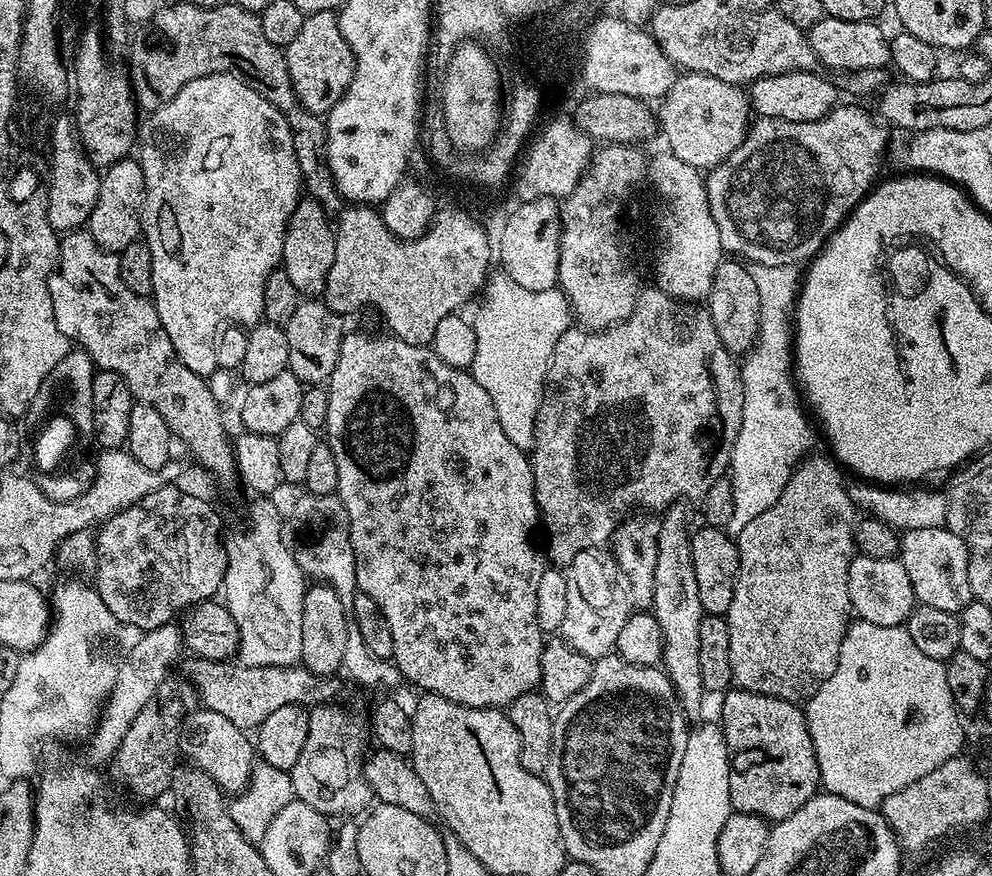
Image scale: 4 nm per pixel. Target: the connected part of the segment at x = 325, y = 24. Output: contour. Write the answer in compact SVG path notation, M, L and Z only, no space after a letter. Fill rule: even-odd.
M335 11L307 13L294 41L284 48L284 57L294 94L306 110L317 114L327 114L344 97L354 78L356 59L342 38L340 17Z

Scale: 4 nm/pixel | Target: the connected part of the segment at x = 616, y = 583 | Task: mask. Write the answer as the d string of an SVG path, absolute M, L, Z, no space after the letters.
M607 547L582 550L582 554L574 554L574 558L566 565L564 572L566 580L566 614L558 631L559 639L565 640L578 654L582 654L593 662L601 660L604 656L615 653L618 633L622 626L626 626L626 618L634 611L634 601L630 582L618 566L615 556Z

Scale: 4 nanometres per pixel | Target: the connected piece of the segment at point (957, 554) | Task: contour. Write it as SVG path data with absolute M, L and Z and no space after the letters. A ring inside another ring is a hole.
M947 526L903 533L898 559L902 566L906 566L906 574L910 574L910 582L920 604L958 614L974 598L968 577L968 548L962 538Z

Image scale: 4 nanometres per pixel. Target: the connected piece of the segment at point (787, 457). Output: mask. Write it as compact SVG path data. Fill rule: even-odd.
M752 264L751 269L760 299L760 332L740 364L744 401L742 422L738 426L738 436L734 438L730 465L734 514L727 531L732 534L746 530L747 523L778 502L786 482L790 482L792 473L805 459L804 444L812 440L812 432L808 429L809 413L802 403L794 375L794 317L802 287L801 265Z

